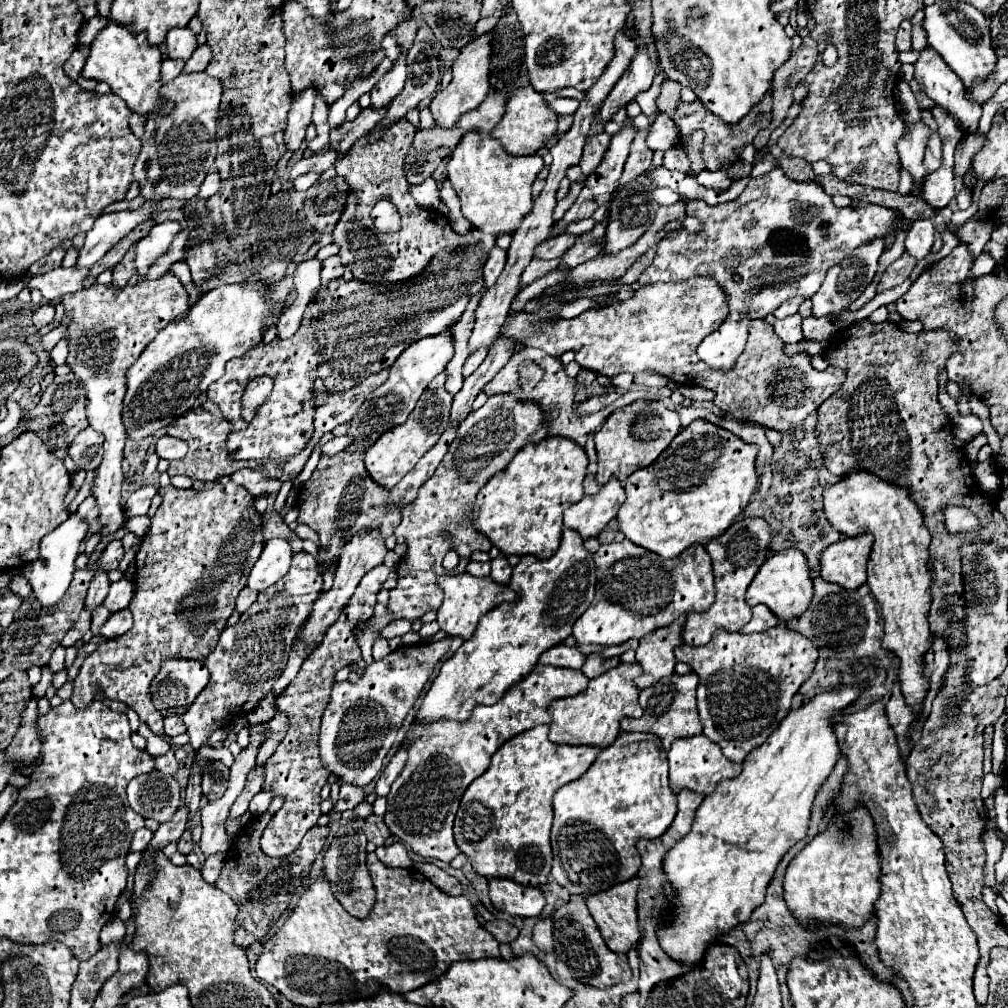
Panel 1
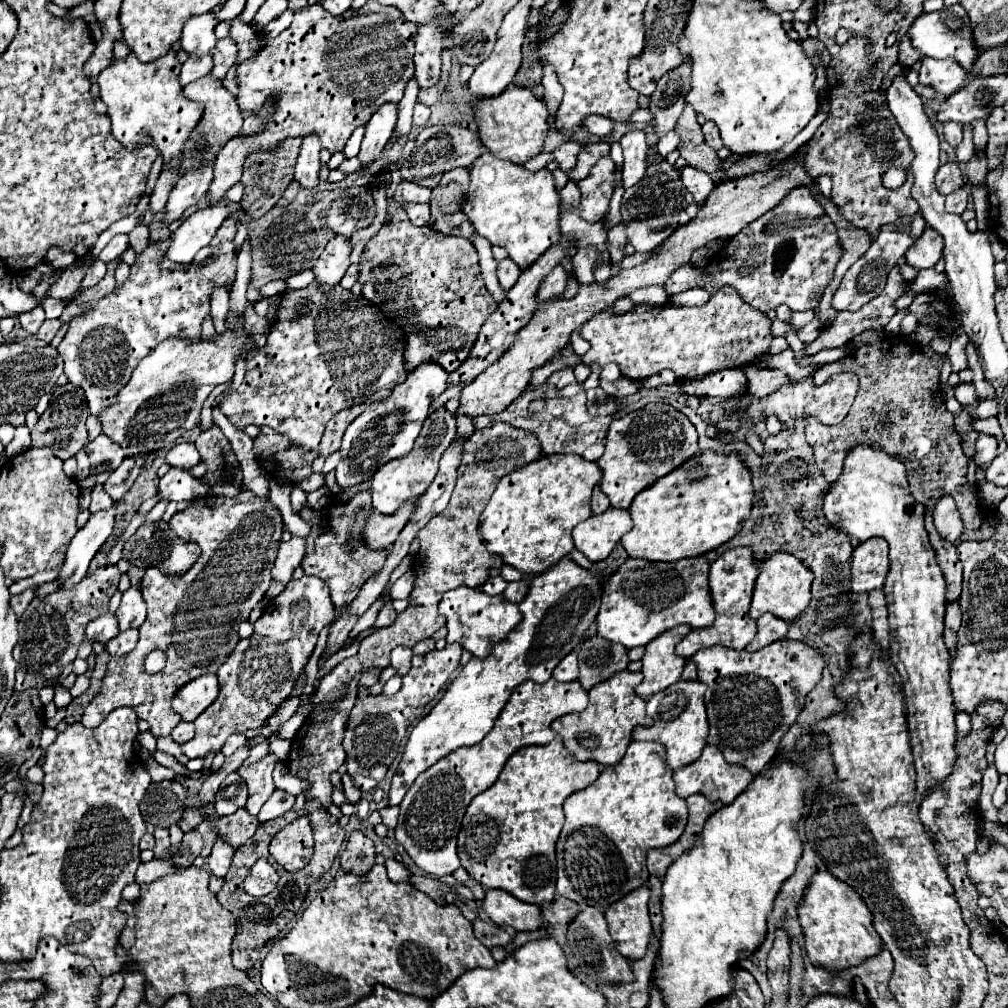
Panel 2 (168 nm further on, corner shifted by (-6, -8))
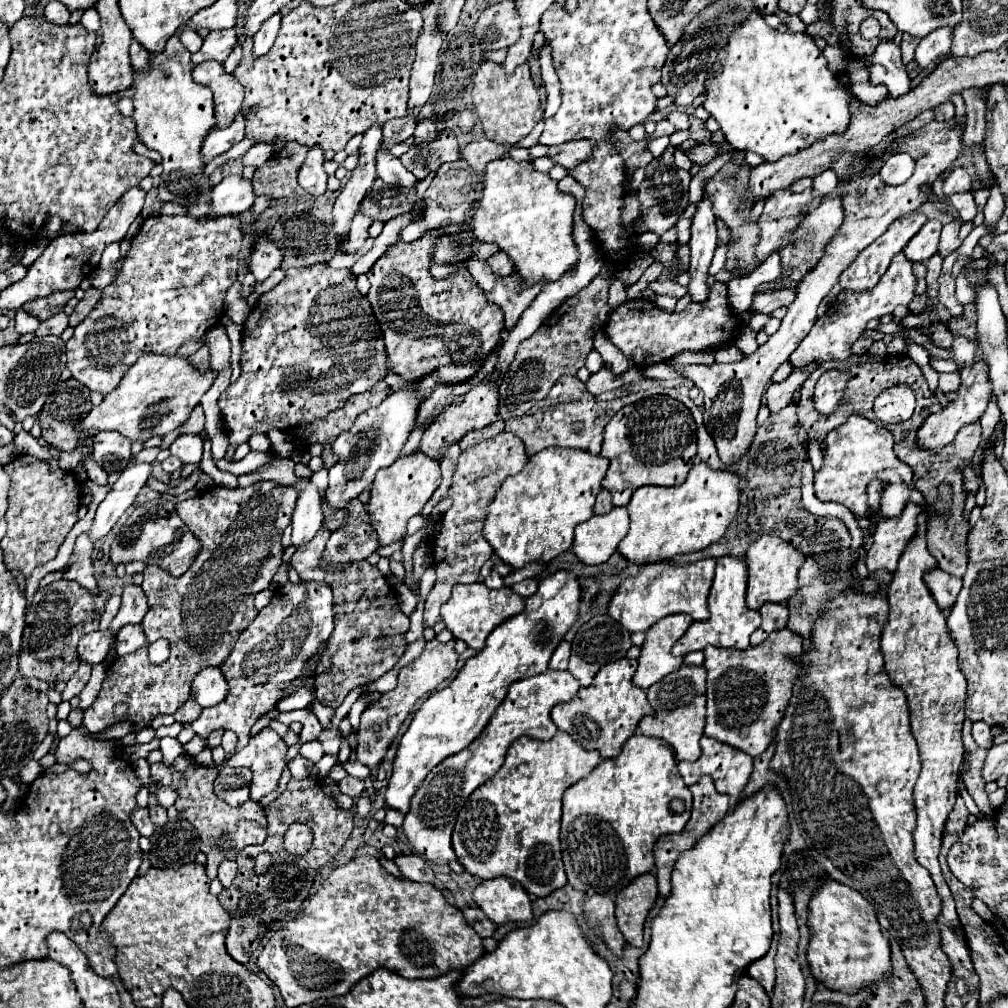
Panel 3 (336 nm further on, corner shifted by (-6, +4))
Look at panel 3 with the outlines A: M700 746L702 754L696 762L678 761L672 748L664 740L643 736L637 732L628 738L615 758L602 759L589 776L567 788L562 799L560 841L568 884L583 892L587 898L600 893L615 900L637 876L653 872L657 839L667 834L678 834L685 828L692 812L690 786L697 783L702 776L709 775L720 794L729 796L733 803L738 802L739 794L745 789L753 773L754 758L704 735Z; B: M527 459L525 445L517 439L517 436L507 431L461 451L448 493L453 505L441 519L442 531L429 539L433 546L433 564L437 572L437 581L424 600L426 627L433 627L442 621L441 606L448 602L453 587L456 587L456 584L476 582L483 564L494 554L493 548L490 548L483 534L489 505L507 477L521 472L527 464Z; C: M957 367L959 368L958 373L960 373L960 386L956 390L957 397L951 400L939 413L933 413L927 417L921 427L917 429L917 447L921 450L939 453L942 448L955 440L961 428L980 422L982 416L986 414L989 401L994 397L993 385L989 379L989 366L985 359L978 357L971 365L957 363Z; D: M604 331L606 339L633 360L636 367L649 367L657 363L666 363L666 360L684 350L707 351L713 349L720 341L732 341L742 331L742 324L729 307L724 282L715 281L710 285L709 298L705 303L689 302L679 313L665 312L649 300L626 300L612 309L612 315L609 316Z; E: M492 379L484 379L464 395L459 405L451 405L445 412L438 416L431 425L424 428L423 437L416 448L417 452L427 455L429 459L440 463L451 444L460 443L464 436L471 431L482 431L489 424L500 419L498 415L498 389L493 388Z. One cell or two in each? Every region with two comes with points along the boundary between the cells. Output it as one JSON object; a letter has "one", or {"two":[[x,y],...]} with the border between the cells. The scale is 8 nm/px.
{"A":{"two":[[678,761],[676,764],[678,774],[689,787]]},"B":"one","C":"one","D":"one","E":"one"}

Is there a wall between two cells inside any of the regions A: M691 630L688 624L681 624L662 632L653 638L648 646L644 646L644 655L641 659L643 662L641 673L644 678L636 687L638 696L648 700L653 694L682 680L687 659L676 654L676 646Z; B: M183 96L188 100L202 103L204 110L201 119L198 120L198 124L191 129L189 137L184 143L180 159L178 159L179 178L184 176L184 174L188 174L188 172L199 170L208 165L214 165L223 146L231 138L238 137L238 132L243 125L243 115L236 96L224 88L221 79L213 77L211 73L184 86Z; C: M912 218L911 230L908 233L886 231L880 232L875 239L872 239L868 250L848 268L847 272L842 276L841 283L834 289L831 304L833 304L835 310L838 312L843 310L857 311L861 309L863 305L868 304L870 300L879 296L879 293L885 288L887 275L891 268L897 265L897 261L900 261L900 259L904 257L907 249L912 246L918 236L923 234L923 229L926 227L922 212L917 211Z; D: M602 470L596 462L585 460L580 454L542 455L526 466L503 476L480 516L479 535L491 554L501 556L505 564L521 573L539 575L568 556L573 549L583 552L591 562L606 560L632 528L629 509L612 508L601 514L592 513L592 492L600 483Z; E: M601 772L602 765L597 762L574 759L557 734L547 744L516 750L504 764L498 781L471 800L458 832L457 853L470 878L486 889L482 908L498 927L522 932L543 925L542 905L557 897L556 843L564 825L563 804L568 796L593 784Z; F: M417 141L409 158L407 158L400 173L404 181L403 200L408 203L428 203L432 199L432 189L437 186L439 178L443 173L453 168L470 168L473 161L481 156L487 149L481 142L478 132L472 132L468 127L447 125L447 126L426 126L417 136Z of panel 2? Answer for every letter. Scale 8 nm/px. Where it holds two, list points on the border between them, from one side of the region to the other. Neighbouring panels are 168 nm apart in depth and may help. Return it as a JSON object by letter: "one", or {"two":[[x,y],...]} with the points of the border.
{"A":"one","B":"one","C":"one","D":{"two":[[591,512],[571,529],[574,548]]},"E":{"two":[[486,889],[500,888],[523,901],[541,905]]},"F":{"two":[[404,181],[423,185],[431,189]]}}

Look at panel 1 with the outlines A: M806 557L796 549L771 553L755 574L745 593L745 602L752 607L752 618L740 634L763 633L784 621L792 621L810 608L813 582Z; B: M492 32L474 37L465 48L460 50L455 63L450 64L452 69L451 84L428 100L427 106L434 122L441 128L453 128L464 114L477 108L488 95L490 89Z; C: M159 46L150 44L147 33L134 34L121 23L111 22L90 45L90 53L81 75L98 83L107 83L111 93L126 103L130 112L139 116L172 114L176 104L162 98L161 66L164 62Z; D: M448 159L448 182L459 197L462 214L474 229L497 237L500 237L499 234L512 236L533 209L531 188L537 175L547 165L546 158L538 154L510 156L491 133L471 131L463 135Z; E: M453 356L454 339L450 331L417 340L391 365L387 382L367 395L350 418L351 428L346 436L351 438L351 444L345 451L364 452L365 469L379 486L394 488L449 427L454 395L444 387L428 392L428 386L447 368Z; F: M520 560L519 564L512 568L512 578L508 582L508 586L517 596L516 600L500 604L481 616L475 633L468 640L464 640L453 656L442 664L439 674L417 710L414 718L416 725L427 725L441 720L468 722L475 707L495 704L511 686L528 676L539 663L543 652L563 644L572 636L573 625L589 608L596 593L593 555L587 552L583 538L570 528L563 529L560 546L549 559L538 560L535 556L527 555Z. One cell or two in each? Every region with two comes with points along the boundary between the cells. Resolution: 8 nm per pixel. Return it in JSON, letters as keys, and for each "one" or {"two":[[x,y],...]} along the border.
{"A":{"two":[[752,607],[762,603],[781,621]]},"B":"one","C":"one","D":"one","E":{"two":[[427,392],[417,401],[406,420],[385,431],[364,453]]},"F":"one"}

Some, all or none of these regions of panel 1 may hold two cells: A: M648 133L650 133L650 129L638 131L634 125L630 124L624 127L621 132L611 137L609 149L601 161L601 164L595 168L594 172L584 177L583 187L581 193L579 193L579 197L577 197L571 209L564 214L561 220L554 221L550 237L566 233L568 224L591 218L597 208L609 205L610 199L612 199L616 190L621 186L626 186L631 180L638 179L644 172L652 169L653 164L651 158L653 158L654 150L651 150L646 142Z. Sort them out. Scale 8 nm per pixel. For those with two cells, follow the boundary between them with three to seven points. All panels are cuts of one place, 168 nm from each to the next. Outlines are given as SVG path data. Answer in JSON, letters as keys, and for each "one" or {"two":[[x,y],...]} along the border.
{"A":{"two":[[638,131],[630,143],[624,161],[619,179],[621,185]]}}

